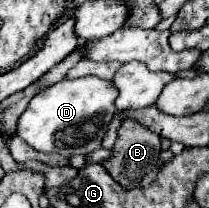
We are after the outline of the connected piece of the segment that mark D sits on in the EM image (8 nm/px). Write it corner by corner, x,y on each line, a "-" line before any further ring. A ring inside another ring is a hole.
93,77
63,79
51,89
31,99
17,121
17,137
39,153
57,153
63,157
87,155
101,147
101,139
115,115
115,87
111,81

